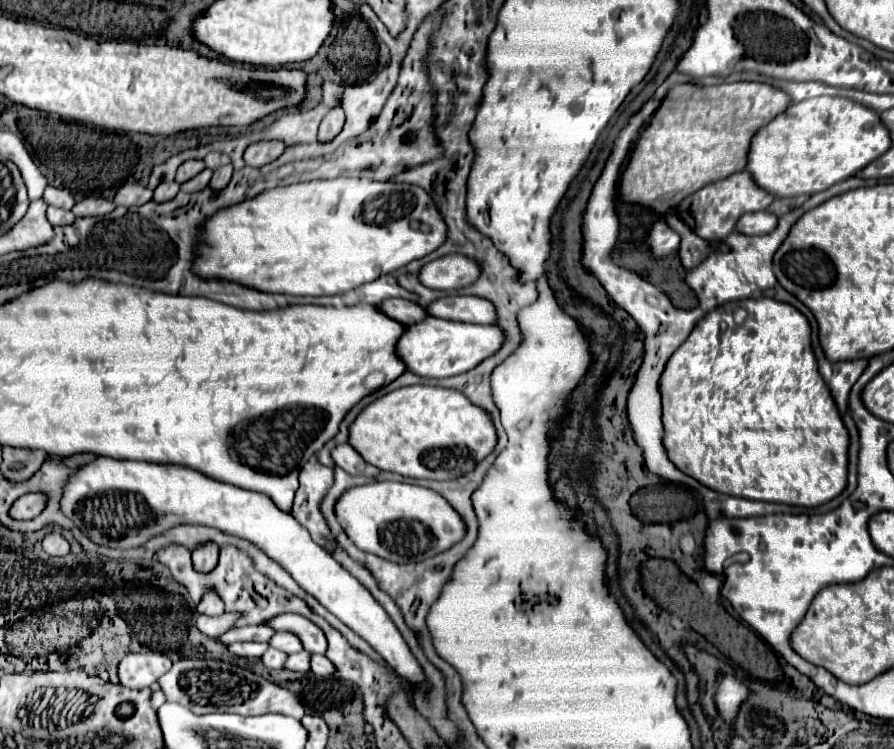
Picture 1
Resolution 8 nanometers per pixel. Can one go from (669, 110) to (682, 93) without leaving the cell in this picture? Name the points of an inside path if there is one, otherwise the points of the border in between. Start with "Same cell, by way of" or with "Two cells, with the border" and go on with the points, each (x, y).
Same cell, by way of (678, 102)

